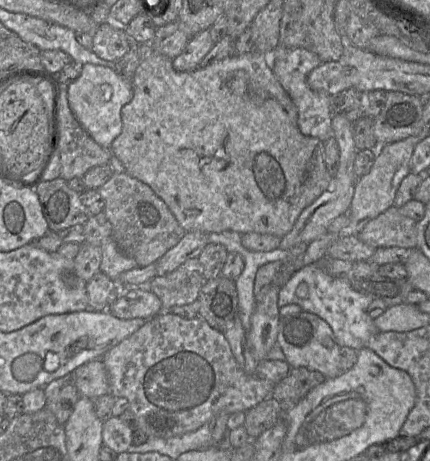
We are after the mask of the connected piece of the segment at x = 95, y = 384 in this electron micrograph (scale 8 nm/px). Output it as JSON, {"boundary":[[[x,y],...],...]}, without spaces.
{"boundary":[[[102,359],[87,362],[76,368],[73,373],[80,396],[97,399],[110,393],[109,374]]]}

